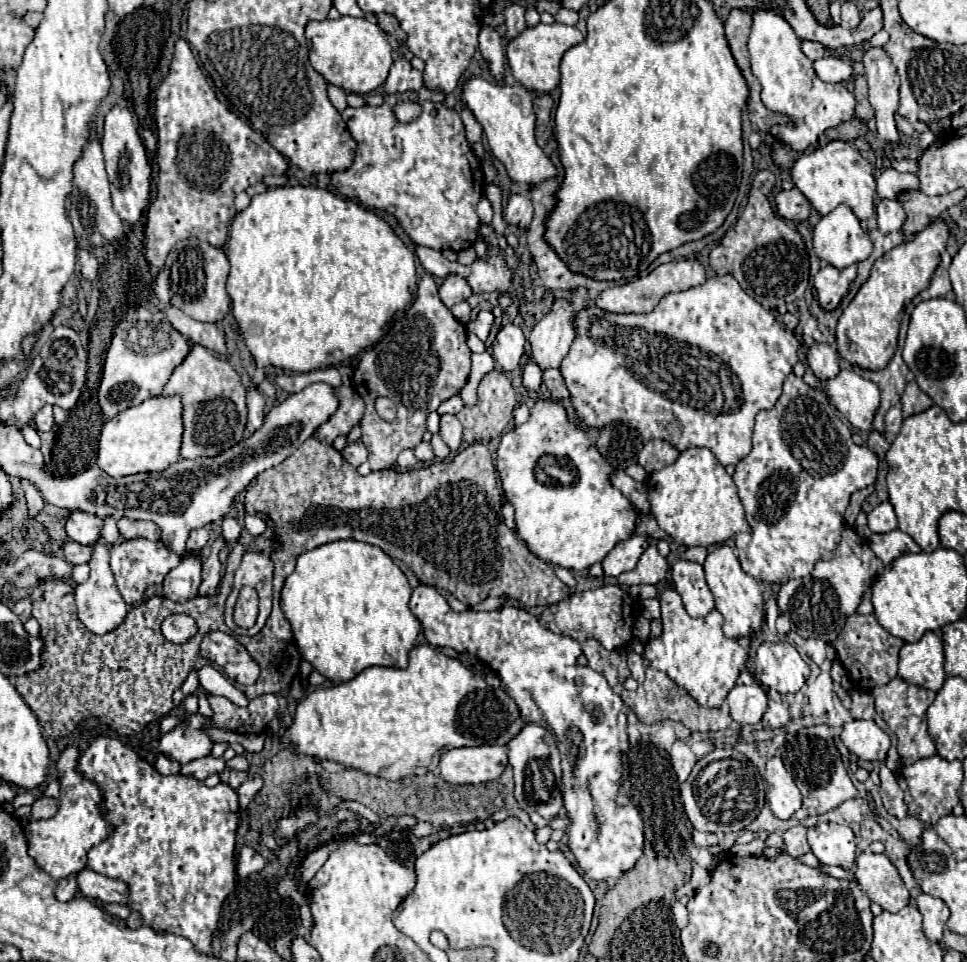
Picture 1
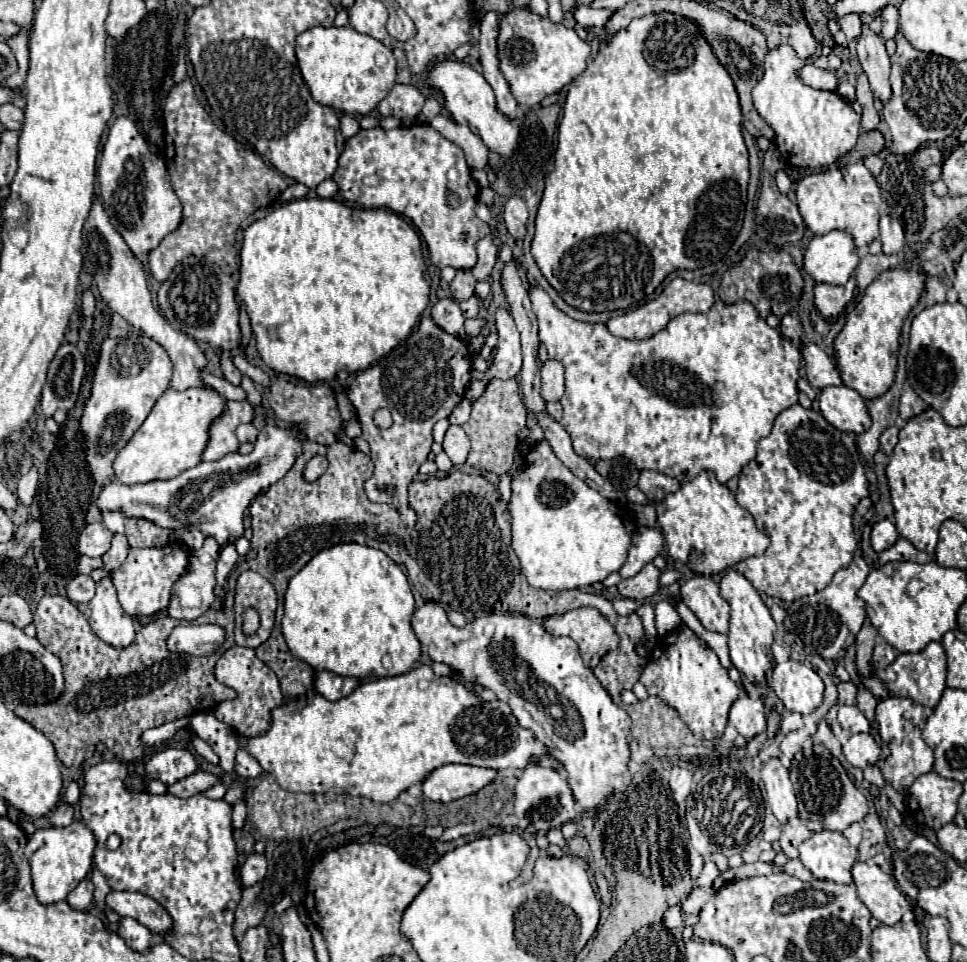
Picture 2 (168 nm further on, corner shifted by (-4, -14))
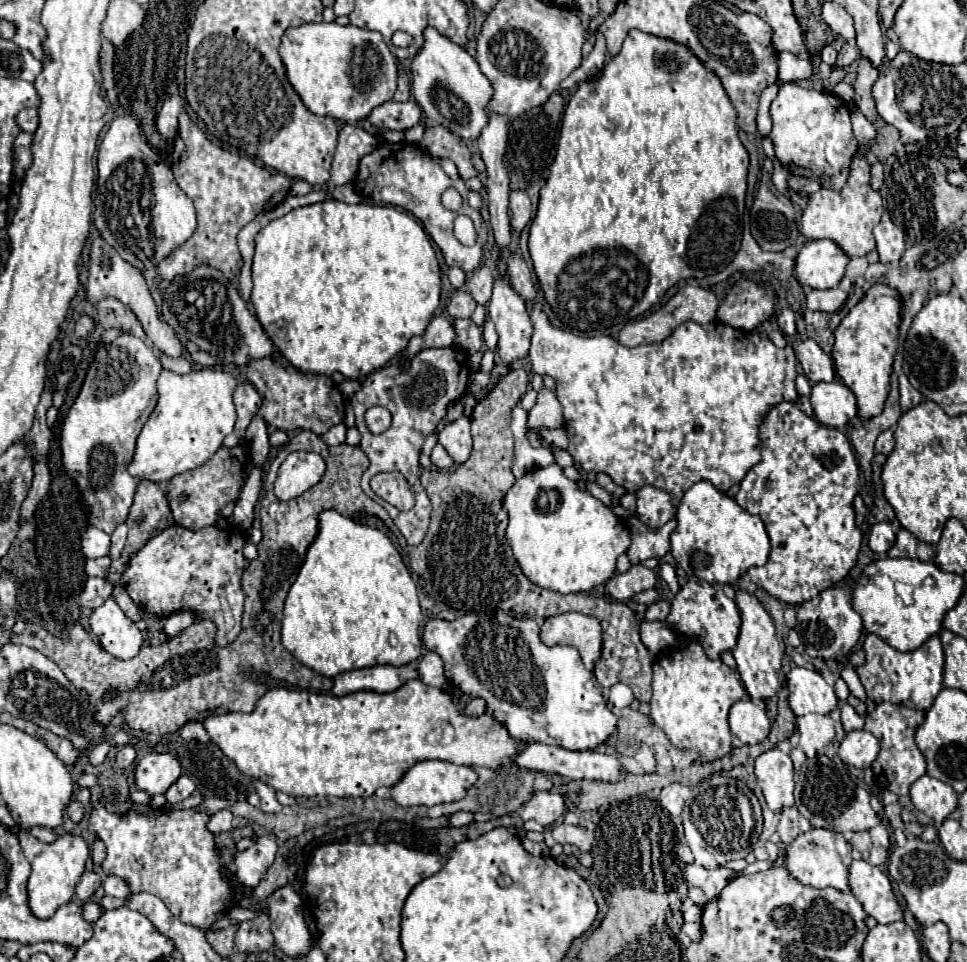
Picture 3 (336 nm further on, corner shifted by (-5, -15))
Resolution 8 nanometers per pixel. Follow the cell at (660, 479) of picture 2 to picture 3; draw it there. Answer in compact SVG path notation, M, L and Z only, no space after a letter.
M646 485L636 493L636 499L638 499L638 507L636 507L638 519L652 529L662 527L668 519L674 517L674 507L666 491Z

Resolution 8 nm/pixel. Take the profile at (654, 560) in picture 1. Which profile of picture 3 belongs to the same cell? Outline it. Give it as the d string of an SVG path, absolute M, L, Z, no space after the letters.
M632 565L626 573L616 573L606 583L606 593L616 601L628 601L636 593L644 589L652 589L656 585L656 575L652 569L644 565Z

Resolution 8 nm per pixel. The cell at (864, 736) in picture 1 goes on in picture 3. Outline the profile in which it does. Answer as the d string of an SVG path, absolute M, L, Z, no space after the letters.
M850 731L840 743L838 757L856 769L868 769L880 753L878 739L870 731Z

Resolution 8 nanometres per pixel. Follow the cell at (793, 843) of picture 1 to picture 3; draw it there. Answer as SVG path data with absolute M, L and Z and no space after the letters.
M784 807L780 813L780 823L778 823L778 835L784 845L792 843L792 839L804 831L810 829L810 823L796 807Z

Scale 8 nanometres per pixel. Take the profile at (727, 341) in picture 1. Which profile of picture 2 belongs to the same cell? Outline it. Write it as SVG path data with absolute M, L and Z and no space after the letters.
M531 284L529 286L529 296L533 302L533 310L537 314L539 322L539 340L549 352L549 358L559 358L565 366L565 394L563 394L563 428L569 432L573 438L573 448L579 456L585 456L589 460L603 460L603 458L615 458L615 456L627 456L639 470L659 470L667 476L677 478L681 484L695 478L701 470L711 470L717 474L717 480L725 484L729 478L737 476L745 464L749 464L755 458L755 448L757 442L771 434L775 418L793 406L797 402L797 380L799 380L799 362L801 362L801 352L791 344L789 338L785 338L777 328L771 328L755 310L755 306L747 300L737 300L733 304L725 304L721 300L715 300L709 312L705 314L679 314L675 316L663 330L659 330L655 336L647 340L627 340L613 336L605 324L591 324L591 322L579 322L563 314L553 306L553 300L549 294Z

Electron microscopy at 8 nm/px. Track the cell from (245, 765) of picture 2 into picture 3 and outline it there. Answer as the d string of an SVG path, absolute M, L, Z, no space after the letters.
M252 781L256 787L256 793L260 795L260 809L266 813L278 813L282 811L282 805L276 801L276 793L272 787L268 787L262 781Z

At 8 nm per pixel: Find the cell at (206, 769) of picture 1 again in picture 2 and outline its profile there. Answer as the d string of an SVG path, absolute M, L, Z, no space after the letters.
M199 770L199 772L195 772L195 774L191 774L191 776L175 782L175 784L171 784L171 786L167 788L167 792L169 792L169 794L175 794L175 796L179 796L179 798L191 798L191 796L201 794L201 792L205 792L207 788L211 788L211 786L215 786L215 784L219 784L219 782L221 782L221 780L219 780L215 774L209 774L209 772Z

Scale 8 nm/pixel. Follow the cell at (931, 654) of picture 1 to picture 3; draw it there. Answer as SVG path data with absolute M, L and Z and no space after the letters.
M868 633L864 641L866 663L856 667L856 673L866 689L868 699L888 701L894 705L904 705L920 711L928 711L942 689L942 671L944 671L944 651L938 635L932 635L924 645L914 651L902 653L882 641L878 635Z

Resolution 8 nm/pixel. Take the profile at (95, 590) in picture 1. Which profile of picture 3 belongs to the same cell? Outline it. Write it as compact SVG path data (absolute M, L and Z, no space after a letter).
M108 599L104 607L92 611L90 629L98 637L100 645L116 659L136 657L144 643L140 629L124 615L114 599Z

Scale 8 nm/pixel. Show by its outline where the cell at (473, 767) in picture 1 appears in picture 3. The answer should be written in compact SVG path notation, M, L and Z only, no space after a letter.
M428 759L428 761L420 761L412 765L404 773L404 777L396 785L390 787L390 793L392 793L392 799L402 807L410 807L410 805L428 805L430 807L430 805L462 799L468 787L472 787L472 783L476 783L476 773L470 767L458 767L448 761Z

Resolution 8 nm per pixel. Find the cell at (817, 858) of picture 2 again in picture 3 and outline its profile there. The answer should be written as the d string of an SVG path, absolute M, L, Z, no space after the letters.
M810 829L798 835L786 847L786 869L802 885L810 885L816 889L834 887L838 891L850 891L848 887L848 867L852 863L850 853L852 853L852 847L842 833L834 833L828 829Z

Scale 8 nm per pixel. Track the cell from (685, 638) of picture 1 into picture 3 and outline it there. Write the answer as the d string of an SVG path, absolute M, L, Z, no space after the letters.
M690 643L686 649L670 649L654 661L652 687L650 719L666 733L676 749L698 753L700 759L696 763L716 761L732 751L728 709L746 695L736 669L730 669L720 659L710 661L698 643Z

